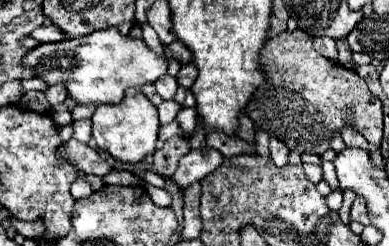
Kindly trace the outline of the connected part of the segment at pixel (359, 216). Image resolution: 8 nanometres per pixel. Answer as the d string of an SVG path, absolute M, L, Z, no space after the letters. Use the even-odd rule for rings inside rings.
M356 196L354 204L352 204L350 218L356 220L356 222L360 222L360 224L368 224L368 222L370 222L370 220L368 220L368 214L366 214L366 204L364 204L364 200L362 200L360 196Z

